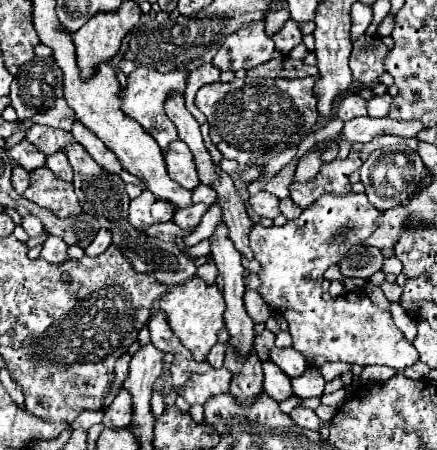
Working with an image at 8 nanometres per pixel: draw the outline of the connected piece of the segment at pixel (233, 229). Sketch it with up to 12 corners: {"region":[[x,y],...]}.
{"region":[[222,172],[214,184],[222,218],[238,252],[254,258],[248,246],[252,220],[234,188]]}

